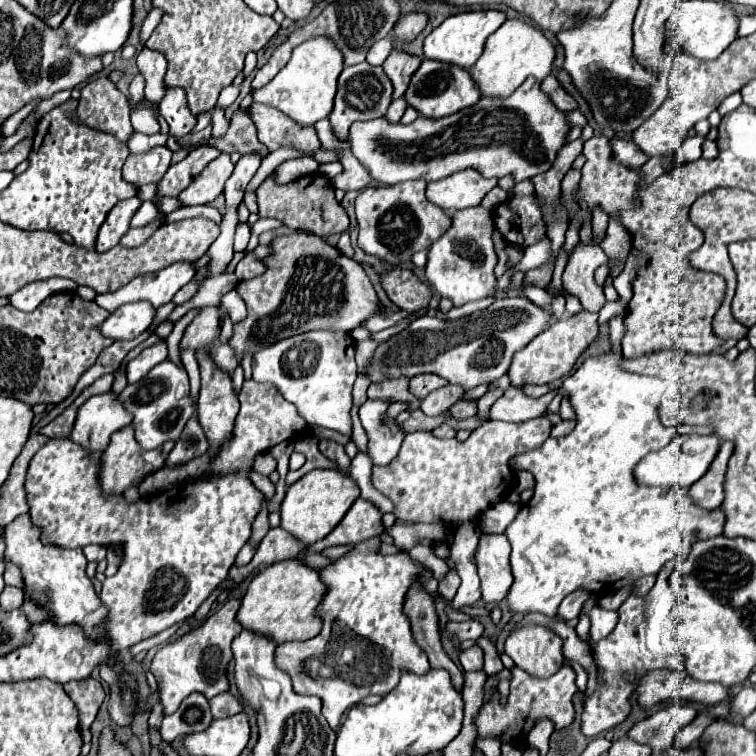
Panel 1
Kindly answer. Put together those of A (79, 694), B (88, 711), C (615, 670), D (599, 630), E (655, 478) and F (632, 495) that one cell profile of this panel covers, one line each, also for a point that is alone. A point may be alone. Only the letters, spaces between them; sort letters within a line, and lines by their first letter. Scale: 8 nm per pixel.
A B
C
D
E
F

